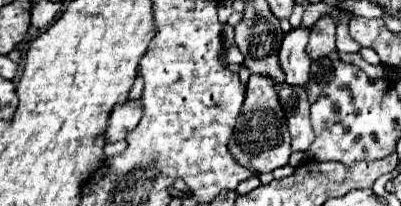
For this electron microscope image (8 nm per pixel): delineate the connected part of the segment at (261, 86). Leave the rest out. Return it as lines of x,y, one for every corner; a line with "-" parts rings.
253,75
247,83
245,103
235,123
235,135
229,141
229,149
243,167
249,167
257,173
275,171
277,167
289,163
291,135
287,131
285,113
277,101
277,89
273,87
273,81
269,81
263,75

